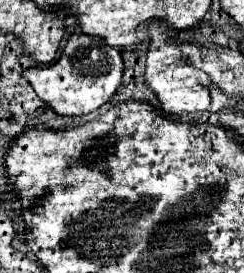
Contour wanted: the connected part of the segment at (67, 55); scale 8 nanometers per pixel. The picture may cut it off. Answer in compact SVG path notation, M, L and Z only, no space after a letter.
M81 31L73 33L67 43L71 45L65 45L59 61L55 61L45 71L41 67L27 69L25 79L31 83L31 87L37 87L37 95L45 103L49 103L59 115L87 115L97 111L117 91L123 75L121 49L109 47L101 43L101 39L93 39L91 35L85 35Z

